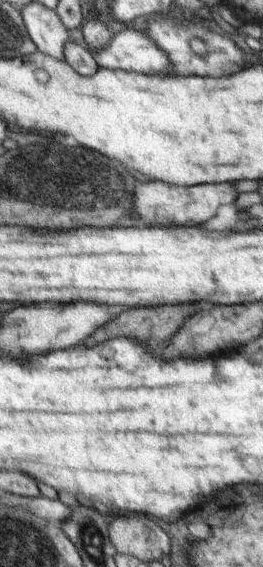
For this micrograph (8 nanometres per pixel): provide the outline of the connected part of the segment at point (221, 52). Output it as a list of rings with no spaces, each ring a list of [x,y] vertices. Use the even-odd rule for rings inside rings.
[[[164,16],[158,18],[150,18],[148,21],[148,30],[144,31],[154,42],[157,47],[163,48],[163,51],[168,55],[173,68],[172,75],[183,77],[201,76],[201,77],[216,77],[224,76],[224,74],[234,74],[241,71],[244,67],[242,60],[242,52],[240,48],[226,36],[220,36],[208,28],[204,28],[204,24],[200,20],[186,20],[182,24],[170,20]],[[199,38],[204,42],[206,54],[203,57],[194,53],[190,47],[190,40]]]

